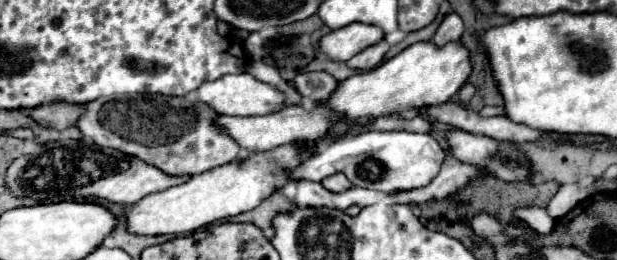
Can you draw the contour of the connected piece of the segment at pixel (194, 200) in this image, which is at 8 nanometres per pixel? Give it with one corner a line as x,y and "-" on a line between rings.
283,144
267,152
251,152
241,160
211,168
207,172
201,172
199,176
191,176
181,186
149,194
141,202
133,204
127,216
129,232
147,236
185,234
205,228
217,220
253,210
275,190
281,190
289,182
287,168
295,168
295,164
301,164
307,158
309,156
299,156
299,148
295,148
295,144

